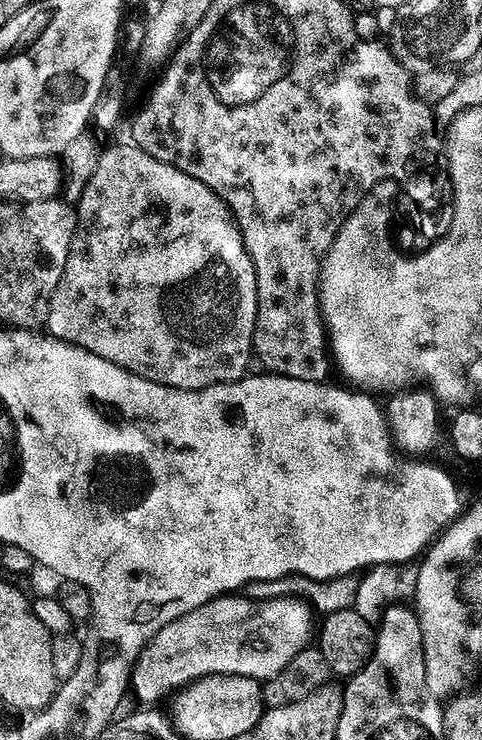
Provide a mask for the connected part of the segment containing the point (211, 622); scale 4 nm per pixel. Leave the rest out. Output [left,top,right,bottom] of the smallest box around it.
[130,594,314,706]

